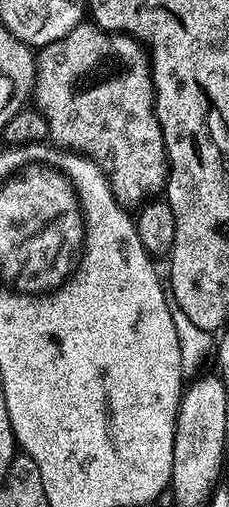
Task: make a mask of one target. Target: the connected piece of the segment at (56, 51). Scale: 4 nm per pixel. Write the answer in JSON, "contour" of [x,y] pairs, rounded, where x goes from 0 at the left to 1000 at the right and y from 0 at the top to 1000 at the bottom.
{"contour":[[[354,47],[328,51],[306,63],[288,63],[288,71],[271,71],[271,79],[236,79],[231,83],[201,85],[170,101],[157,116],[148,201],[183,223],[188,235],[201,239],[205,262],[210,256],[227,262],[223,278],[266,292],[301,292],[341,304],[362,304],[397,312],[437,329],[437,337],[472,349],[489,377],[528,402],[563,402],[559,398],[594,398],[590,402],[616,400],[651,385],[686,385],[694,381],[686,379],[690,375],[712,377],[721,373],[734,355],[734,310],[716,300],[707,256],[681,235],[655,116],[629,95],[590,77],[563,75],[555,67],[493,67],[476,61],[445,59],[415,47]]]}

